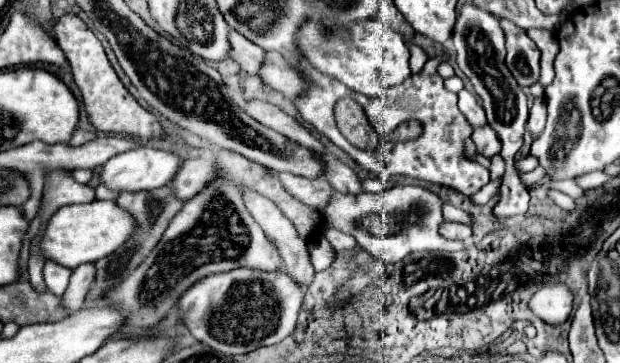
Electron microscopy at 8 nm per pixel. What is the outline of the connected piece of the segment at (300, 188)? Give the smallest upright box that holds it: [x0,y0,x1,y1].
[280,174,334,208]

